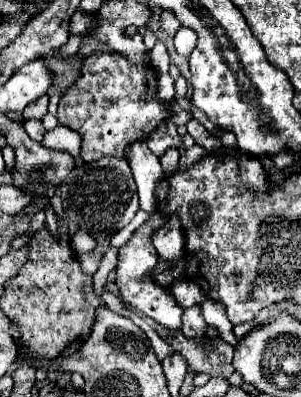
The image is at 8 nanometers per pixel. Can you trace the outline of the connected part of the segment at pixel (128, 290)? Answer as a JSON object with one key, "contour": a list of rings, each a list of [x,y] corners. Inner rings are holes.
{"contour":[[[153,213],[151,219],[141,225],[133,237],[119,249],[119,263],[117,263],[117,287],[123,295],[123,299],[137,311],[145,313],[147,317],[151,317],[153,321],[157,321],[159,325],[163,325],[165,329],[177,331],[181,327],[181,315],[183,309],[175,303],[175,299],[171,297],[169,289],[159,287],[153,279],[151,279],[151,269],[157,265],[157,251],[151,243],[151,235],[157,227],[161,227],[167,221],[167,217],[163,217],[161,213]]]}

